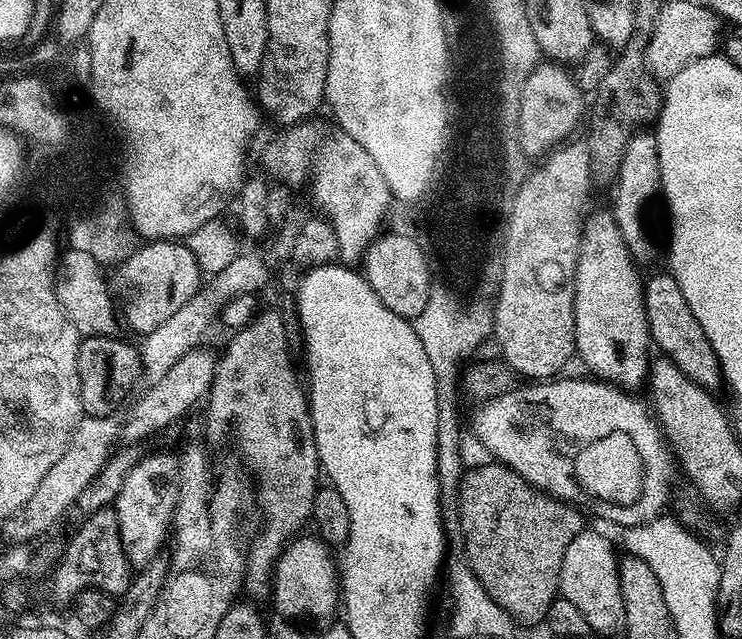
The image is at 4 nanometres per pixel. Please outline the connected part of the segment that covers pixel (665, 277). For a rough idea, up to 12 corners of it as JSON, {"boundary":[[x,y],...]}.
{"boundary":[[667,271],[643,281],[651,343],[716,390],[720,360]]}

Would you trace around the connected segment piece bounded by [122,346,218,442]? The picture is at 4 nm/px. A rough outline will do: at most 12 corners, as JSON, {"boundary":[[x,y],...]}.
{"boundary":[[217,353],[182,354],[123,417],[123,439],[144,440],[201,403]]}

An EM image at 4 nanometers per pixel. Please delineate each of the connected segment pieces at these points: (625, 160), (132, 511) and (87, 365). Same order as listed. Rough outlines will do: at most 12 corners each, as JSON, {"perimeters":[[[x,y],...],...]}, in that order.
{"perimeters":[[[633,132],[610,211],[633,261],[648,260],[644,203],[660,192],[658,142]],[[141,455],[114,507],[133,569],[161,555],[178,460]],[[115,335],[78,346],[84,416],[110,416],[142,376]]]}

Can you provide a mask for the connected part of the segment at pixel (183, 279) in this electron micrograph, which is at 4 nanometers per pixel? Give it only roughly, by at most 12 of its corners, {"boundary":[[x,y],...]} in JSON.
{"boundary":[[144,242],[110,276],[139,334],[202,284],[187,243]]}

